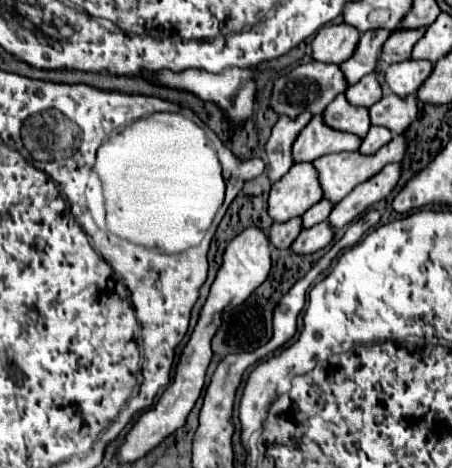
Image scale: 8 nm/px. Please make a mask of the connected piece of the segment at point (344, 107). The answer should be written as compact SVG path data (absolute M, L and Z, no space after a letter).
M339 94L323 112L325 124L329 124L333 130L349 132L359 138L365 138L369 132L369 110L367 108L355 108L347 102L343 94Z

